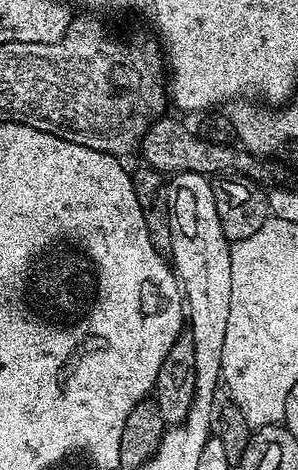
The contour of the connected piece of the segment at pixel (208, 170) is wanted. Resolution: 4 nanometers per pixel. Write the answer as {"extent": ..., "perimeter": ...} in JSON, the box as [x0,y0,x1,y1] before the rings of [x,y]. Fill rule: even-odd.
{"extent":[139,116,273,184],"perimeter":[[[162,116],[151,123],[139,143],[139,154],[145,157],[142,158],[144,165],[150,166],[152,170],[159,170],[166,176],[182,174],[221,176],[226,172],[232,172],[258,184],[265,184],[265,181],[272,176],[273,170],[264,157],[249,154],[248,151],[233,144],[211,144],[169,117]]]}

